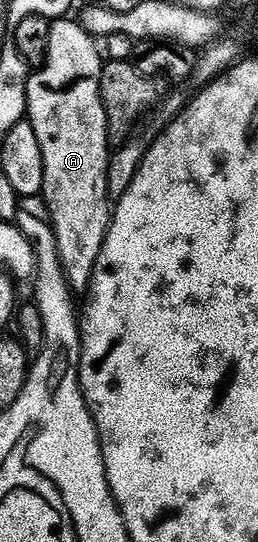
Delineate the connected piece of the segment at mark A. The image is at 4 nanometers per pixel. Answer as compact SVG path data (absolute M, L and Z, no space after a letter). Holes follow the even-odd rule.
M62 27L52 35L52 61L58 67L39 66L29 76L26 87L26 110L28 121L40 141L40 153L44 157L44 181L41 197L46 203L48 222L55 233L59 261L70 287L75 292L85 292L90 286L94 265L100 255L100 249L106 240L106 231L112 218L112 200L108 169L112 158L110 135L106 132L106 114L102 104L102 65L104 55L98 52L99 45L94 36L79 30L78 39ZM78 47L78 67L66 67L74 59L74 50Z

